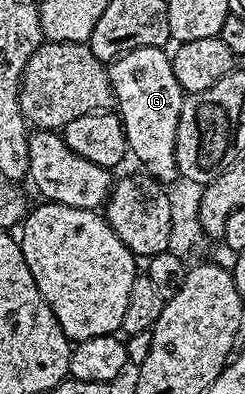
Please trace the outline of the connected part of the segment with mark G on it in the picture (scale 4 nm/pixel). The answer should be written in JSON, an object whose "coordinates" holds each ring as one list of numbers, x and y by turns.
{"coordinates":[[144,47,131,49,126,55,121,55,108,64,109,83,113,86,116,114,120,115,121,123,125,127,125,142,128,150,139,157,144,174,150,175,162,185,169,185,174,178,178,178,175,145,177,144,177,126,179,113,183,109,186,92,182,91,179,81,175,81,173,60,168,50,160,47]]}

